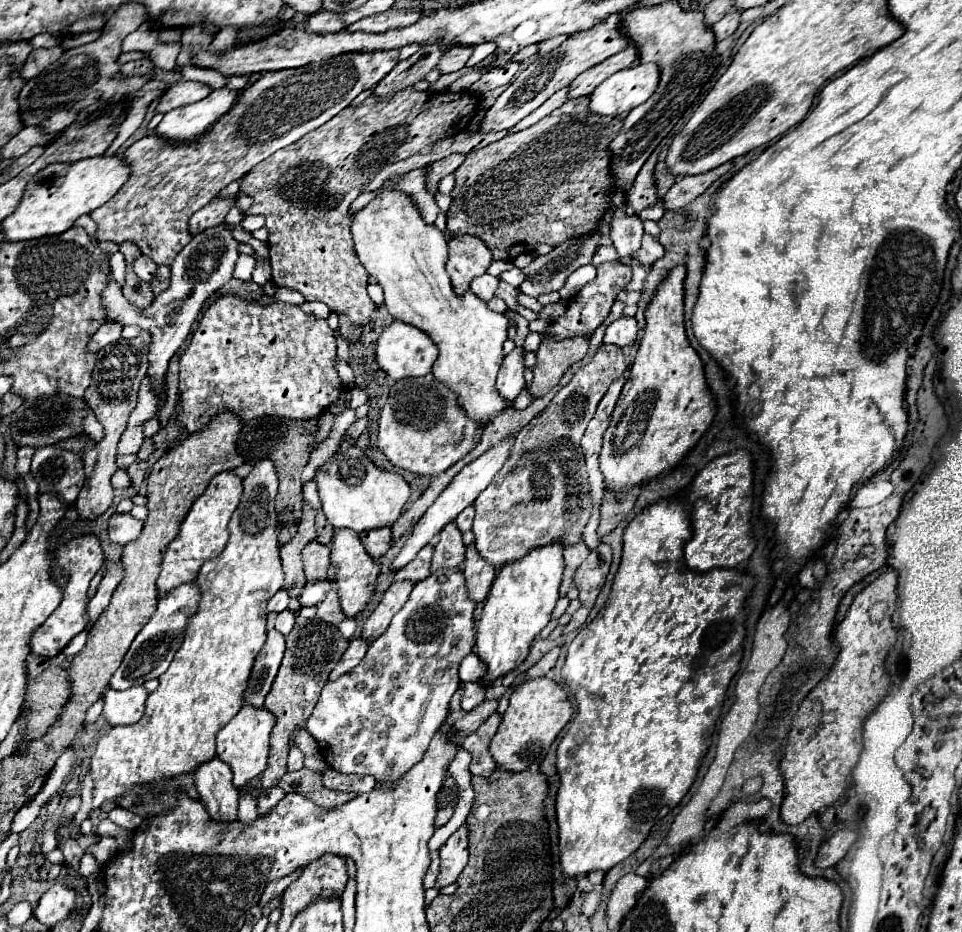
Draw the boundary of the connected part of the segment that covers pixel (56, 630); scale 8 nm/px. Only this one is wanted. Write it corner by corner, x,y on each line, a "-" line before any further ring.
84,534
74,538
70,544
62,546
56,552
56,560
60,564
60,568
70,576
66,590
64,590
64,600
60,602
60,606
54,610
54,614
34,632
32,636
32,652
46,656
46,658
54,658
58,652
62,652
66,648
66,644
86,628
88,624
88,614
84,614
86,606
88,606
88,586
90,580
94,578
94,574
100,570
102,562
104,562
104,552
100,546
100,540
92,534

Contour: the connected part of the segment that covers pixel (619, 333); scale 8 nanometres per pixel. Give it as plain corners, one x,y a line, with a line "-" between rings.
618,318
606,328
604,344
614,344
618,348
630,346
636,340
636,332
638,332
638,326
634,318

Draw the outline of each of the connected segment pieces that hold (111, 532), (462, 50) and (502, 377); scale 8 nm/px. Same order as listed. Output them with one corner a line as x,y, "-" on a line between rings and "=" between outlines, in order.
112,514
110,516
110,528
108,528
108,538
114,544
126,546
128,542
136,540
142,532
142,522
136,520
130,514
=
454,46
454,48
446,50
444,56
440,58
438,70
440,70
442,74
458,72
460,68
466,66
466,62
468,62
470,56
472,56
472,48
470,48
470,46
=
514,348
502,362
500,366
500,374
496,378
496,390
500,390
502,398
508,398
508,406
514,404
516,396
524,390
526,382
524,382
524,358
522,358
524,350

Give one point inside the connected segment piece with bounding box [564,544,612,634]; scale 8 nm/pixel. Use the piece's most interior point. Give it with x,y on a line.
589,579

